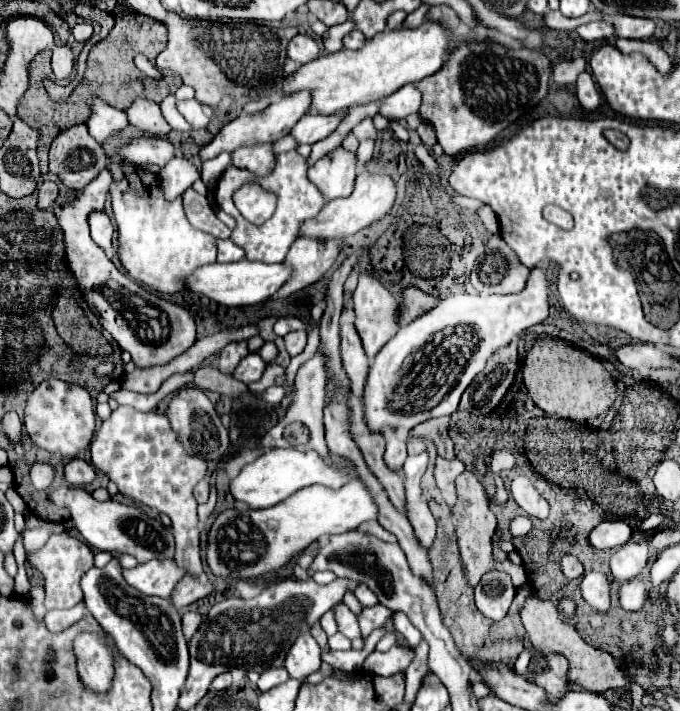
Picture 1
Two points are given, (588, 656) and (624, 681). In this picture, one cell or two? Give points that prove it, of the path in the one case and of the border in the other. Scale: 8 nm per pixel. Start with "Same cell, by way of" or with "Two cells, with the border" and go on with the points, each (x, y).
Same cell, by way of (605, 671)

